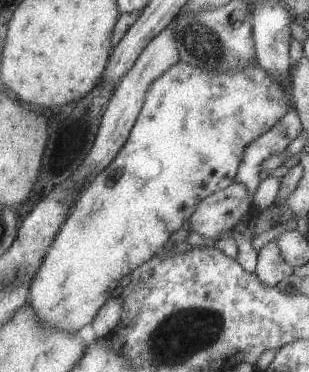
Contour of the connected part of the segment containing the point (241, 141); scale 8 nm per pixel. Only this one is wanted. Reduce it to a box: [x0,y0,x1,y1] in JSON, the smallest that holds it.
[27,60,292,334]

